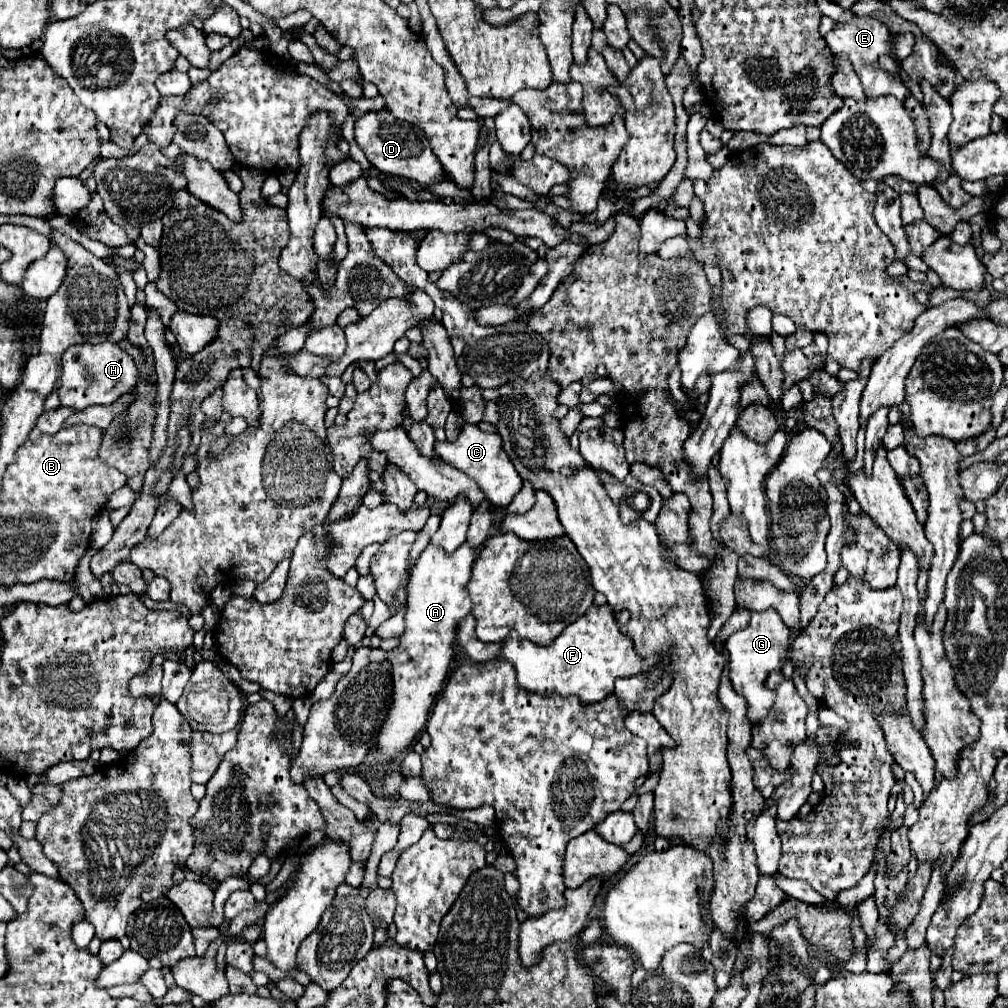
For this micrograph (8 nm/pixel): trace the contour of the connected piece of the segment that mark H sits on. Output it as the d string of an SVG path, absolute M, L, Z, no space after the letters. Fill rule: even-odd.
M115 342L101 344L75 344L63 352L63 384L59 390L61 406L73 410L85 410L93 404L113 404L119 396L131 392L139 380L139 370L135 360L119 348ZM85 374L91 374L93 380L87 382Z

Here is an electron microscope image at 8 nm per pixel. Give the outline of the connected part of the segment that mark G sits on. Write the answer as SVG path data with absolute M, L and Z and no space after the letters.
M769 608L765 612L751 612L751 624L745 630L735 632L725 642L725 648L729 652L729 678L735 692L747 700L747 720L751 722L751 726L759 726L775 702L775 692L765 688L765 680L769 672L781 670L781 658L789 650L789 636L791 630L783 626L779 614Z

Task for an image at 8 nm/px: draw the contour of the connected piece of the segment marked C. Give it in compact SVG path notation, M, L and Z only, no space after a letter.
M463 424L461 434L455 442L437 442L437 454L443 462L455 466L457 470L465 472L469 478L473 478L485 496L491 500L493 506L505 508L511 504L513 496L521 490L523 480L517 474L513 462L507 458L507 452L503 450L503 442L499 434L483 432L475 424Z

